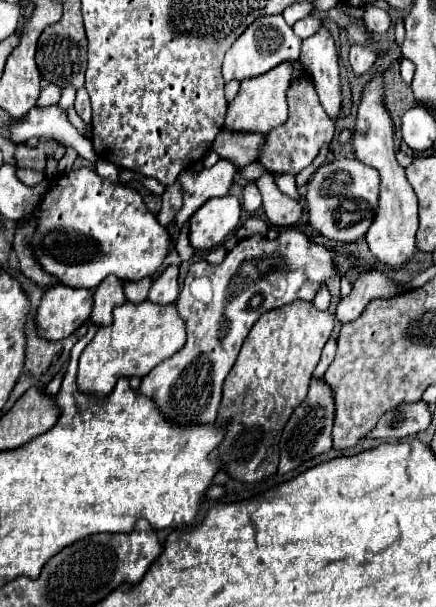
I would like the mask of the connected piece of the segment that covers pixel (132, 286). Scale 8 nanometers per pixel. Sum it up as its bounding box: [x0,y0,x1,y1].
[124,277,152,303]

